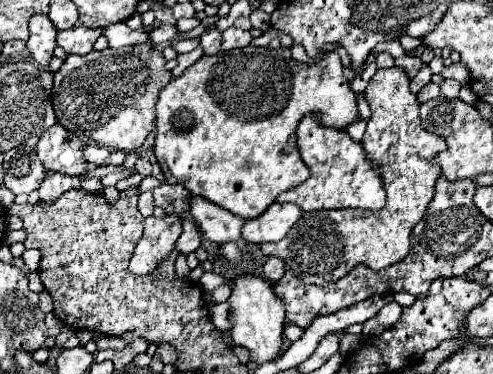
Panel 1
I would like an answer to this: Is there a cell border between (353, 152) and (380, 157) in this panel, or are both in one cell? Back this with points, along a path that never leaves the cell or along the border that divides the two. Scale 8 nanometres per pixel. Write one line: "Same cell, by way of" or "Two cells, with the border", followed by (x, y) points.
Two cells, with the border (343, 209), (360, 208), (360, 210), (378, 211), (385, 208), (386, 191), (381, 181), (379, 170), (368, 160), (362, 143)

